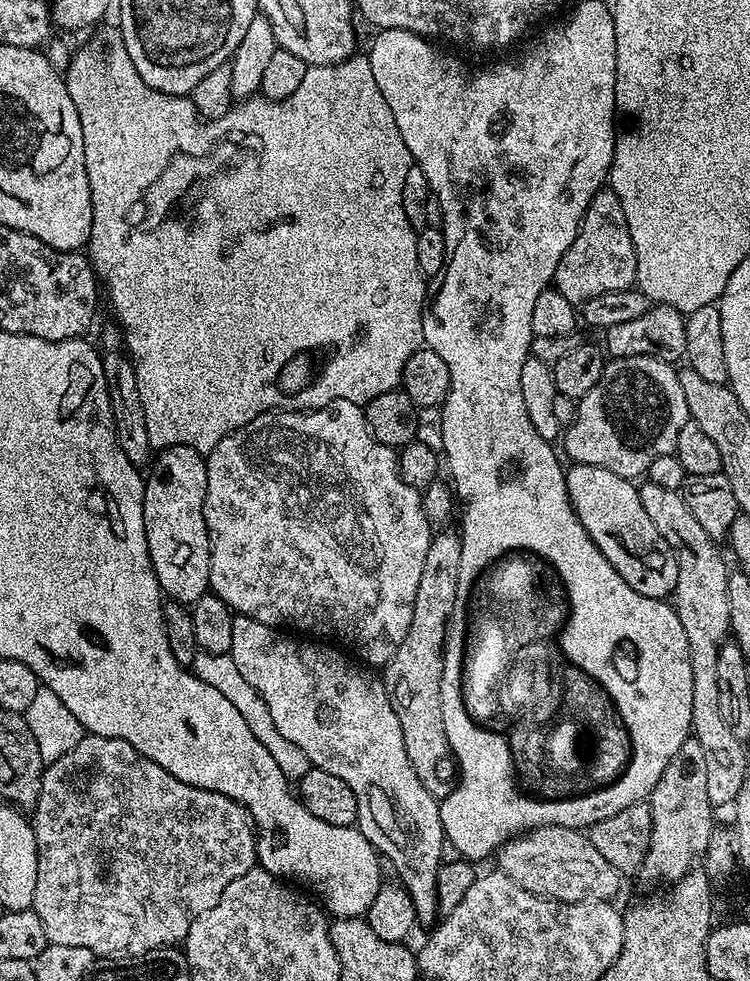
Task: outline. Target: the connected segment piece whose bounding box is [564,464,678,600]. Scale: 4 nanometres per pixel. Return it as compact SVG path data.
M572 464L564 477L568 500L578 514L578 522L582 522L594 546L602 550L606 562L610 562L638 594L655 600L671 597L678 582L678 562L674 550L666 546L666 538L658 534L658 526L654 526L646 510L642 510L639 487L629 477L614 474L614 470L589 464Z

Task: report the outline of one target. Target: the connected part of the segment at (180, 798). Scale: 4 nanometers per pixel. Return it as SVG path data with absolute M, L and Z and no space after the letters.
M86 734L70 754L62 754L62 758L45 767L42 790L38 794L34 809L34 827L38 846L38 882L34 886L32 908L38 918L42 918L42 926L46 926L48 943L58 946L83 946L97 958L141 956L150 950L179 945L186 938L192 923L202 914L206 914L206 910L211 910L217 904L218 898L222 898L222 890L226 890L226 886L230 886L234 878L242 878L242 874L246 874L258 864L256 826L252 822L252 815L239 802L214 790L202 790L186 782L178 782L178 778L162 770L158 762L146 758L138 750L134 750L130 742L118 738Z

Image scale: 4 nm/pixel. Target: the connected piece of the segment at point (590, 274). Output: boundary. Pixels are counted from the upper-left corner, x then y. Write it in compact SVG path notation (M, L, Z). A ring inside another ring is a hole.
M602 190L594 194L590 206L584 211L584 220L580 223L574 242L562 254L558 262L558 270L554 277L554 287L557 292L569 300L574 306L583 305L584 301L598 294L610 294L610 290L626 290L636 283L636 251L630 238L630 226L626 222L626 214L622 214L622 202L618 194L610 190Z

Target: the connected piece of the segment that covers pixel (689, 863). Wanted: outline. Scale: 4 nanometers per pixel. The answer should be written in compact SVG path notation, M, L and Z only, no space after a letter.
M695 738L682 742L678 754L670 758L666 770L662 770L662 778L658 778L654 786L650 803L654 821L652 841L638 876L646 882L670 884L691 871L707 853L714 831L714 805L710 802L710 793L706 791L706 757L702 745Z

